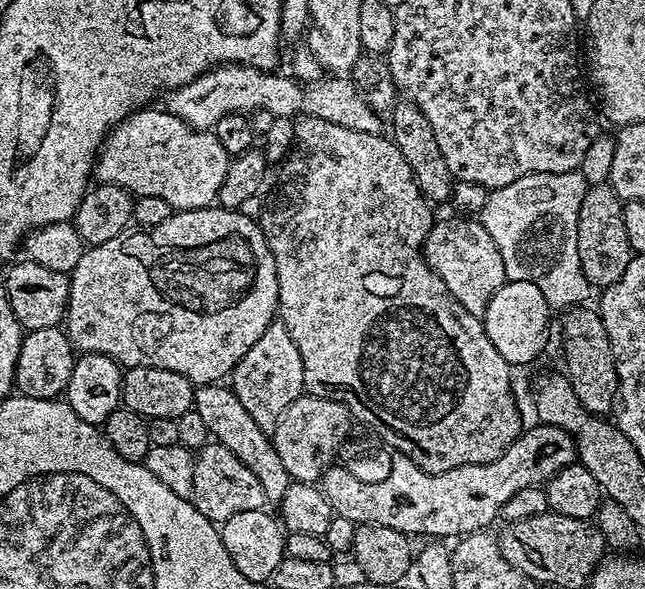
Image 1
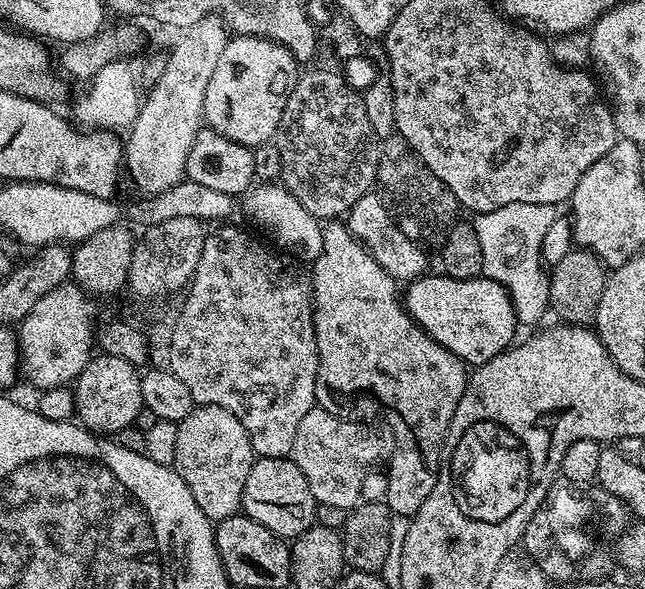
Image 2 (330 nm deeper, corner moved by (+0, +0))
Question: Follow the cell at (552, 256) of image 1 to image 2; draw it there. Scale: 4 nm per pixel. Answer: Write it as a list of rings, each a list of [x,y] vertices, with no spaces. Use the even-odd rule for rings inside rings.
[[[514,202],[510,206],[498,206],[498,210],[481,212],[475,217],[478,246],[482,246],[483,275],[498,282],[506,290],[514,306],[517,325],[536,324],[544,315],[549,315],[549,273],[540,258],[540,250],[546,229],[557,218],[558,212],[553,205],[534,202]]]

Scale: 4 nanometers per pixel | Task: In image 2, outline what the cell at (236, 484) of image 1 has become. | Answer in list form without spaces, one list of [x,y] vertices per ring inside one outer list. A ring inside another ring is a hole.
[[[201,404],[177,423],[176,429],[178,446],[174,449],[174,467],[182,482],[190,486],[190,494],[194,494],[198,510],[202,510],[202,514],[213,522],[237,515],[242,508],[246,477],[250,474],[254,459],[246,426],[242,426],[242,422],[238,422],[230,410],[222,410],[222,406]]]

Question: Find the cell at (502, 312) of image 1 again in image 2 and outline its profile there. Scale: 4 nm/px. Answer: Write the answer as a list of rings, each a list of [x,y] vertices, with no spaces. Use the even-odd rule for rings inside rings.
[[[425,274],[407,285],[402,299],[409,316],[427,336],[434,338],[450,354],[468,366],[490,362],[517,339],[518,325],[514,306],[498,282],[481,274],[474,280],[455,280],[443,274]]]

